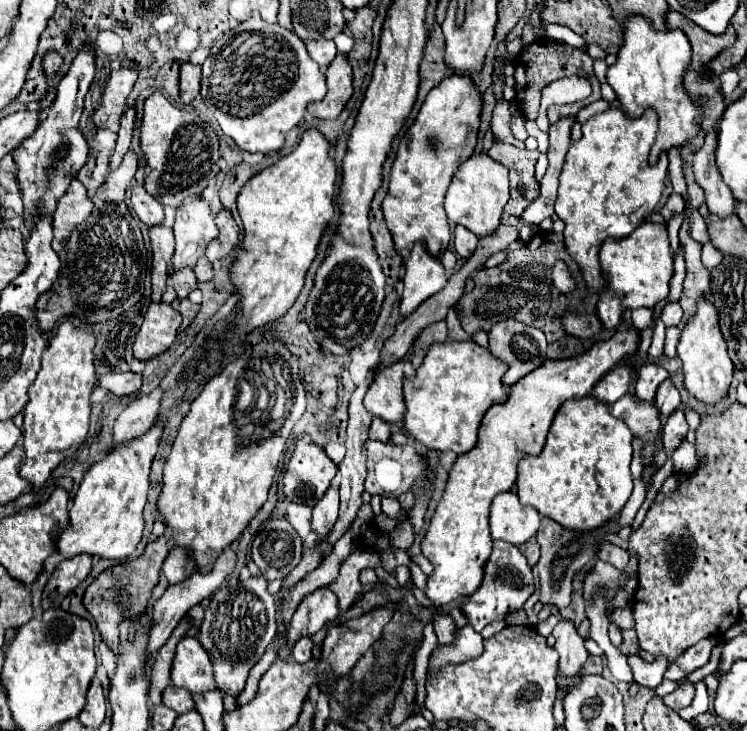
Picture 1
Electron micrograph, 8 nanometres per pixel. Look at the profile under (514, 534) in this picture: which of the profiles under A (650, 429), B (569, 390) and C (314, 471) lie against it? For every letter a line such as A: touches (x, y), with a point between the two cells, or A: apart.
A: apart
B: touches (489, 513)
C: apart

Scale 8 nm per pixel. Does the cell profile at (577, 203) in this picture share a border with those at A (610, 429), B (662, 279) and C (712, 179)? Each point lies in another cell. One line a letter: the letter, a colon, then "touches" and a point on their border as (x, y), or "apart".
A: apart
B: touches (599, 251)
C: apart

